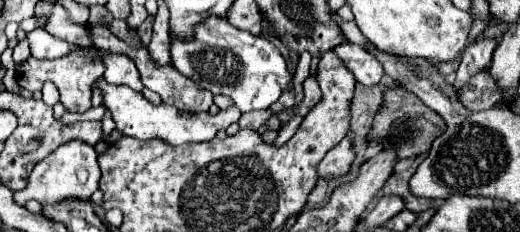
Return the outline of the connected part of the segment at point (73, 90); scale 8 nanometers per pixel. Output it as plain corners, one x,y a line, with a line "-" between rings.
70,53
60,59
28,57
24,63
16,67
18,83
32,93
38,93
46,81
52,81
60,89
60,103
64,105
64,109
72,113
84,113
90,109
92,81
96,81
96,77
100,77
102,73
104,73
104,65
98,59
92,59
90,55
82,55
82,53

